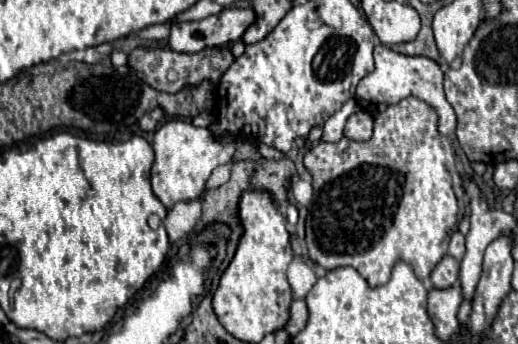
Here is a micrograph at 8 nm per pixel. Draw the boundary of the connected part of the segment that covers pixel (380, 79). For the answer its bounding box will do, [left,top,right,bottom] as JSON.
[356,44,456,136]

